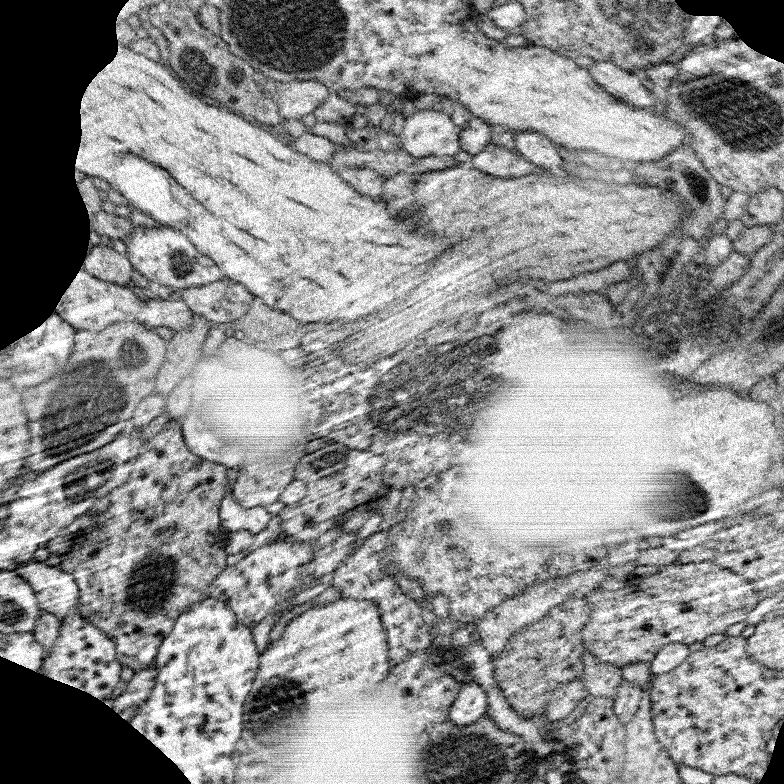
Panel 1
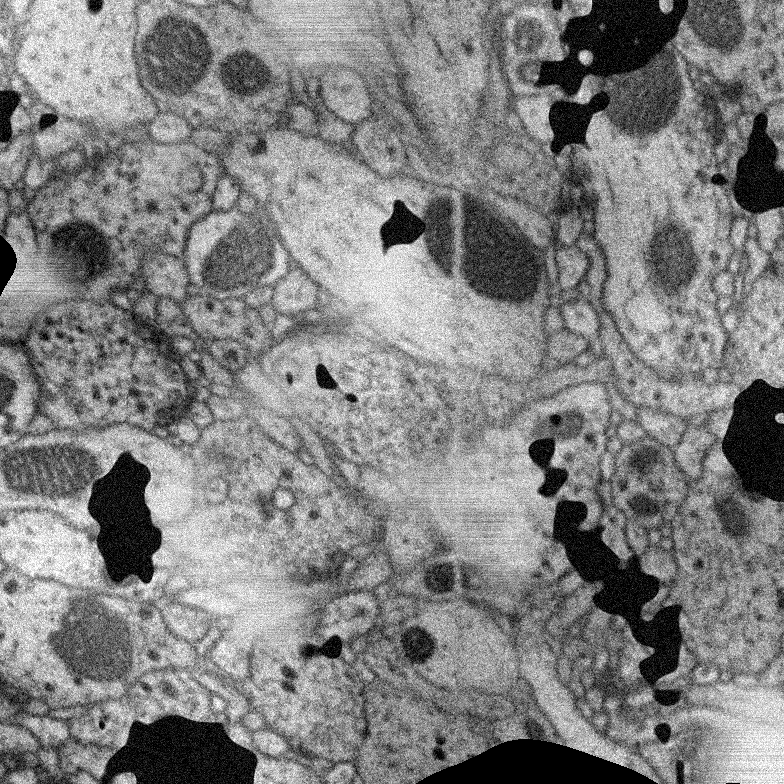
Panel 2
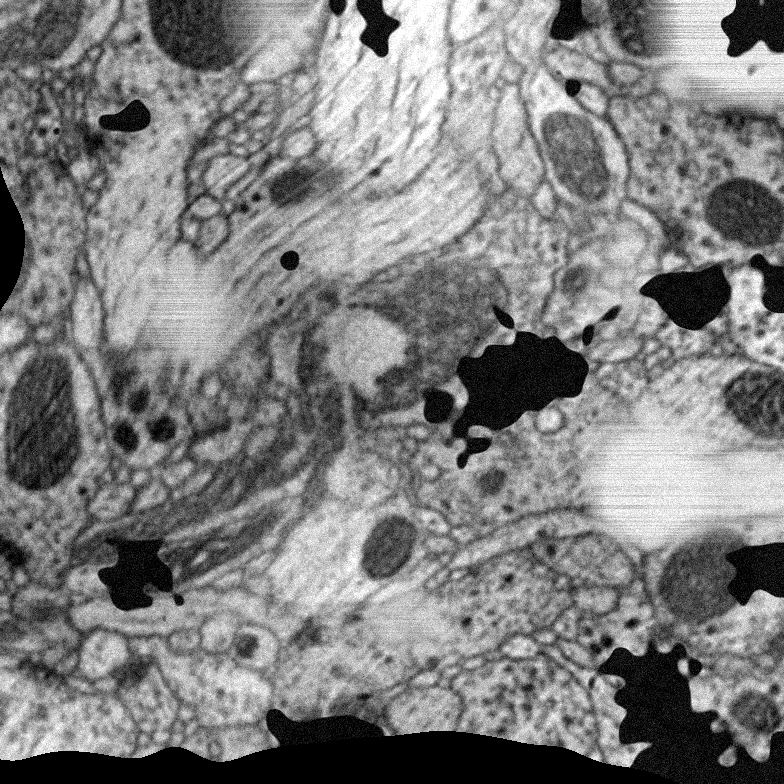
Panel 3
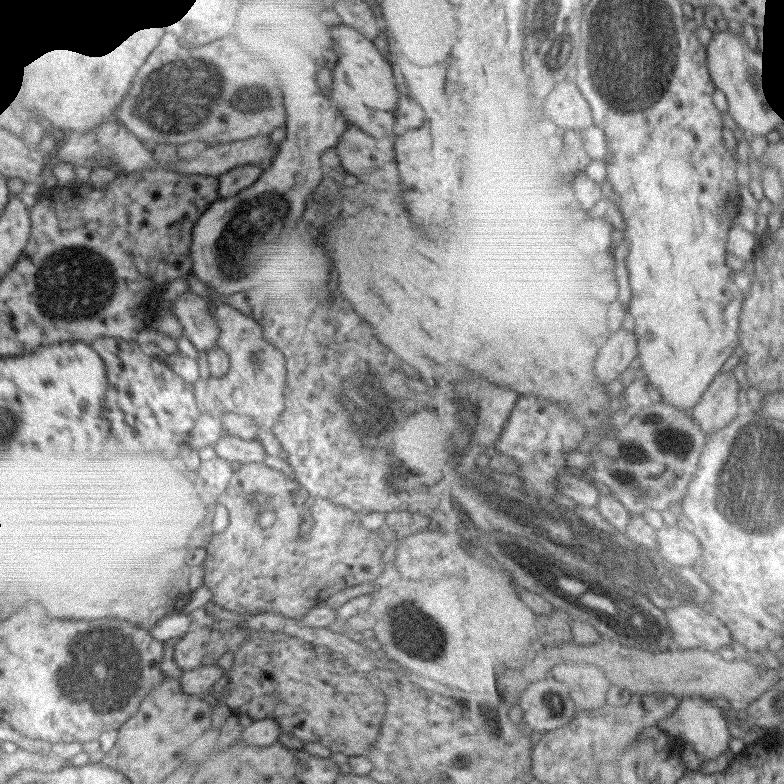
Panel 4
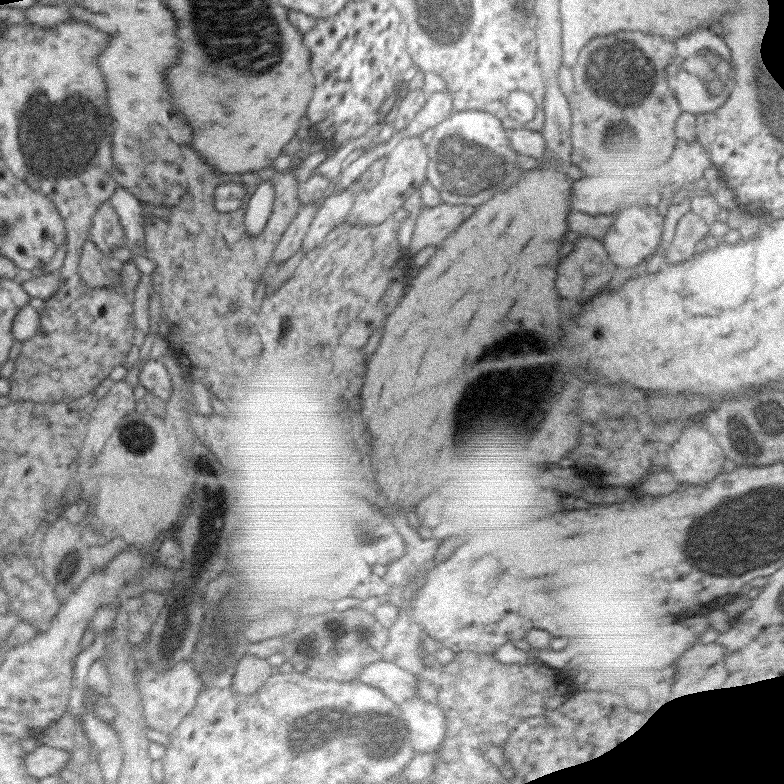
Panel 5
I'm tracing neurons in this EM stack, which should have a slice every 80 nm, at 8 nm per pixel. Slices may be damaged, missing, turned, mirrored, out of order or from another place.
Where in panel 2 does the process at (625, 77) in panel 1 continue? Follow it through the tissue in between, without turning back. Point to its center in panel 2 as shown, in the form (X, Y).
(690, 454)

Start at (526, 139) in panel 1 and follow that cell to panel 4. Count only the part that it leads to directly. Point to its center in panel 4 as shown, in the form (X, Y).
(620, 353)

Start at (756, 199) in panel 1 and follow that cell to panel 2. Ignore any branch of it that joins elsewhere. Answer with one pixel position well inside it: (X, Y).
(659, 565)

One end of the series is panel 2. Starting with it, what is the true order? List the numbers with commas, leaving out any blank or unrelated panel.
2, 5, 4, 3, 1

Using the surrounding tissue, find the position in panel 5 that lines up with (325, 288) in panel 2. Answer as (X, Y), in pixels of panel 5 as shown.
(437, 250)

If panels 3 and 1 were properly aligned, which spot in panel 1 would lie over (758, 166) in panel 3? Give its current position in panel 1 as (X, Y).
(106, 571)

